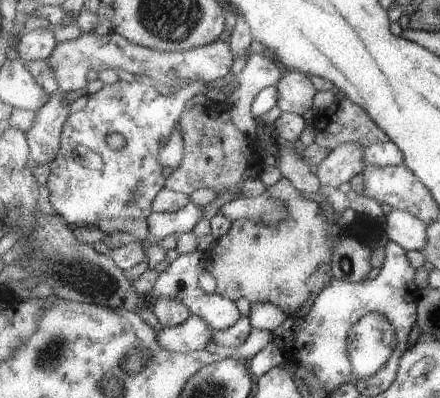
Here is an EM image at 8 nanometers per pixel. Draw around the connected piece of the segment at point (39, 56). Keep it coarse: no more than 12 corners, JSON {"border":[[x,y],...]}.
{"border":[[49,28],[21,36],[17,50],[26,63],[47,60],[58,42]]}

